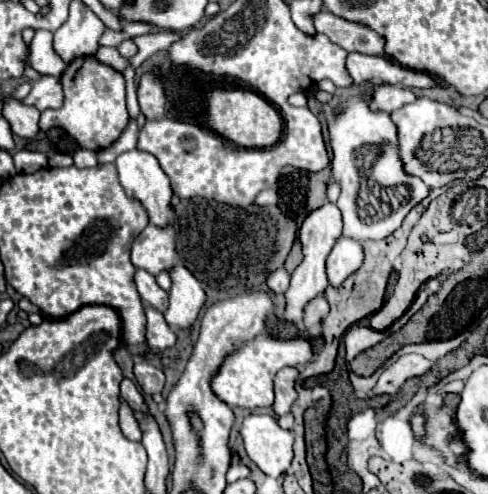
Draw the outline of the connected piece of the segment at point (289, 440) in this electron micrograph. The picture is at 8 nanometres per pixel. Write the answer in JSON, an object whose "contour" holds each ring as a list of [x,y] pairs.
{"contour":[[[248,414],[242,422],[240,436],[250,460],[268,476],[282,476],[292,462],[294,436],[278,426],[270,414]]]}

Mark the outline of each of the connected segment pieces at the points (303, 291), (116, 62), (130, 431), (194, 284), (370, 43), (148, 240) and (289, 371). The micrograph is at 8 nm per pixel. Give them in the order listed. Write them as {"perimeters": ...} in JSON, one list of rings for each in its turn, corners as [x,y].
{"perimeters":[[[[326,202],[322,208],[314,210],[308,214],[308,218],[302,222],[300,232],[298,232],[298,240],[302,242],[304,248],[304,260],[302,264],[292,272],[292,280],[290,280],[290,288],[286,290],[286,312],[284,312],[284,320],[294,322],[294,324],[302,324],[302,316],[304,316],[304,308],[306,304],[316,298],[318,294],[322,294],[328,286],[328,278],[326,278],[326,258],[332,250],[332,246],[336,244],[336,240],[342,236],[342,216],[336,204]]],[[[100,46],[98,52],[96,52],[96,58],[102,62],[102,64],[108,64],[116,70],[126,70],[128,68],[128,58],[120,56],[120,52],[116,52],[116,48],[106,48],[106,46]]],[[[120,398],[120,428],[122,428],[124,436],[130,438],[130,440],[136,440],[136,442],[138,442],[140,436],[142,436],[142,432],[140,432],[140,428],[138,428],[138,422],[136,422],[134,416],[132,416],[132,408],[130,408],[128,402],[122,400],[122,398]]],[[[174,266],[170,272],[172,272],[172,288],[168,292],[170,306],[164,318],[172,328],[186,330],[198,318],[198,312],[206,302],[206,294],[200,282],[184,266]]],[[[320,12],[314,16],[316,30],[326,34],[334,44],[346,52],[360,54],[384,54],[384,38],[366,24],[344,20],[332,12]]],[[[148,224],[134,240],[132,264],[158,276],[178,262],[176,256],[176,234],[172,224],[156,226]]],[[[282,368],[276,378],[274,378],[274,394],[276,394],[276,402],[274,402],[274,412],[278,416],[284,416],[286,412],[290,412],[290,406],[296,400],[296,390],[294,390],[294,380],[298,376],[296,368]]]]}

